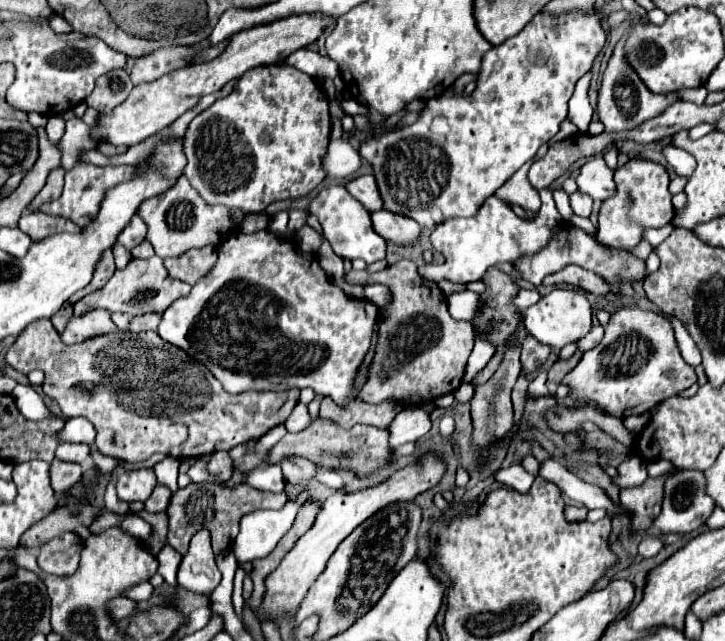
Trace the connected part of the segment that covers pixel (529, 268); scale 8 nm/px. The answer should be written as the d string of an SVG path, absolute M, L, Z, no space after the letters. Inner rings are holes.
M562 224L558 228L558 234L556 234L554 242L550 246L546 246L546 250L542 250L542 254L534 254L534 258L522 258L522 260L518 260L516 268L520 270L520 274L522 274L524 280L528 280L534 286L538 286L544 276L548 276L552 272L558 272L558 270L562 270L568 264L578 264L578 266L582 266L586 270L594 270L596 274L602 274L606 278L606 282L610 282L612 292L616 292L614 284L616 284L616 280L620 276L628 278L632 282L646 276L646 264L642 260L638 260L636 256L632 256L628 252L622 252L622 250L604 248L590 234L586 234L584 230L574 228L574 226L566 226L566 224Z

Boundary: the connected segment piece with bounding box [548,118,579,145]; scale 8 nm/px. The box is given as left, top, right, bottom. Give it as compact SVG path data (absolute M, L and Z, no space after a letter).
M567 118L560 125L560 130L558 133L550 139L548 142L549 145L554 144L557 141L563 140L572 136L572 134L577 134L579 131Z

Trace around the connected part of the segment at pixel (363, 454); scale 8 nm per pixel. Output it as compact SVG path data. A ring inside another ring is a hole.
M316 418L306 430L286 434L276 446L266 452L266 464L280 464L284 458L302 456L314 462L320 468L328 470L352 470L358 478L368 478L372 472L388 468L392 464L392 448L388 444L390 430L376 428L368 424L356 424L350 430L344 430L328 418Z

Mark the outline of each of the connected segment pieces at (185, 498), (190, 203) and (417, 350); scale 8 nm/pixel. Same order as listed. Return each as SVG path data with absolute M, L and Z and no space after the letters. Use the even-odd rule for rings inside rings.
M200 482L200 484L188 484L186 488L178 488L168 504L168 544L180 552L186 554L188 552L188 544L192 540L192 536L206 528L212 534L212 548L214 554L220 554L224 550L230 550L234 544L234 538L238 536L238 522L244 514L248 514L250 510L256 508L274 508L274 506L284 506L288 500L288 496L282 494L274 494L274 492L262 492L252 488L250 484L242 482L236 488L224 488L220 484L214 482Z
M180 176L178 182L170 190L144 200L140 204L140 208L138 208L138 214L148 224L146 240L154 246L154 250L156 250L156 254L160 258L174 258L174 256L184 254L190 248L220 246L238 228L238 222L236 222L230 208L226 208L226 206L210 206L190 186L190 182L184 176Z
M400 260L376 274L356 276L356 270L344 274L346 284L386 284L392 290L392 304L382 312L378 322L378 344L370 364L368 380L358 398L370 404L380 404L386 398L410 402L412 406L424 400L434 400L440 394L454 392L464 378L464 368L474 346L474 328L468 322L458 322L450 316L446 298L436 282L420 278L416 264Z

